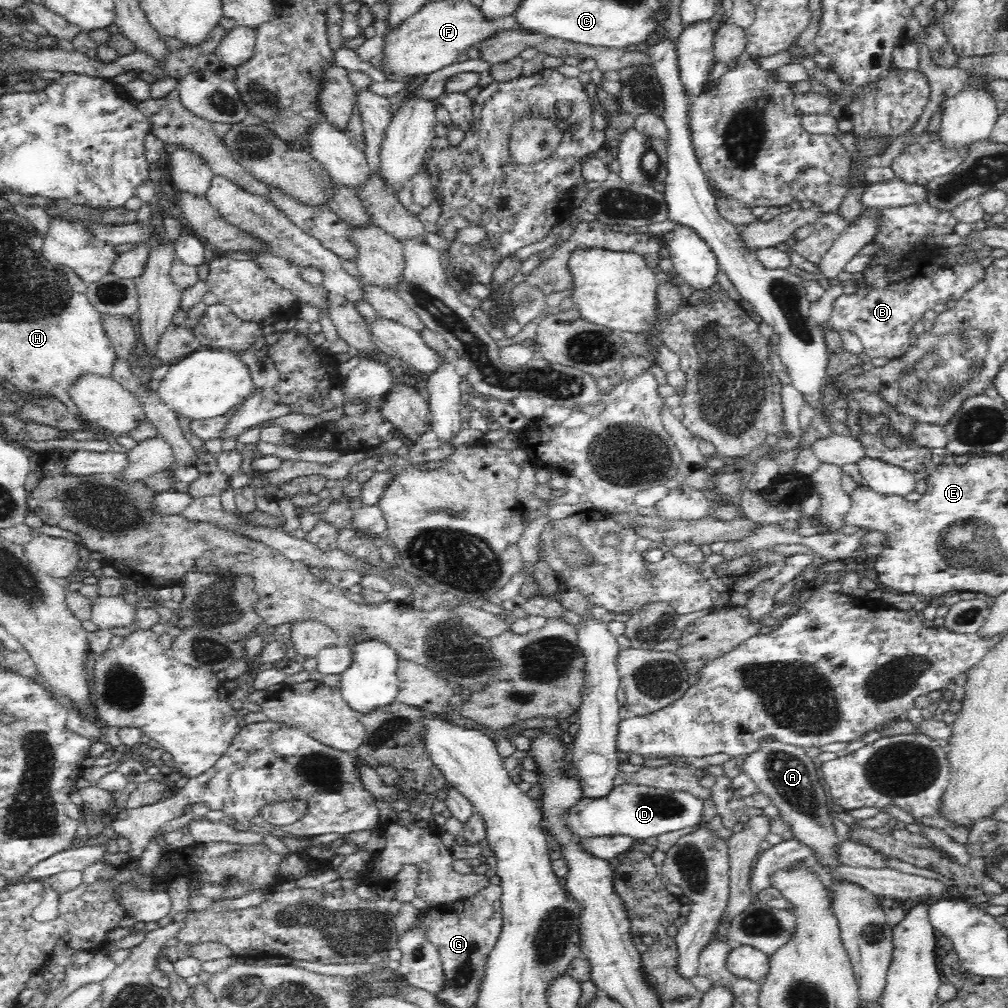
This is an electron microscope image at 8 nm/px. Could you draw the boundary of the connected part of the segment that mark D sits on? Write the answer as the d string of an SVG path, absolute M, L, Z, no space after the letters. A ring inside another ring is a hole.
M622 784L614 786L612 793L601 800L580 800L571 811L568 821L572 831L583 838L597 836L626 835L637 841L651 836L660 836L664 832L676 832L701 822L704 812L703 800L690 792L662 790L653 786L632 786Z

